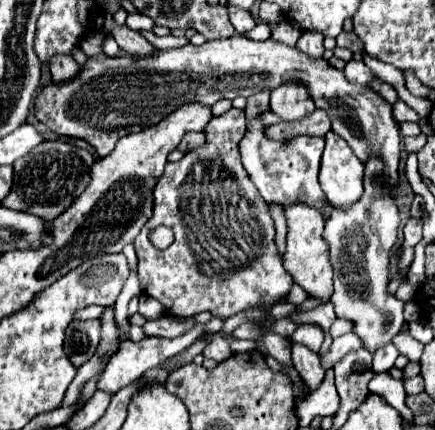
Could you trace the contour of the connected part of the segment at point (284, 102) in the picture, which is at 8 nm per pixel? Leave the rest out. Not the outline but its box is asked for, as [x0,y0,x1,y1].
[270,81,316,121]

